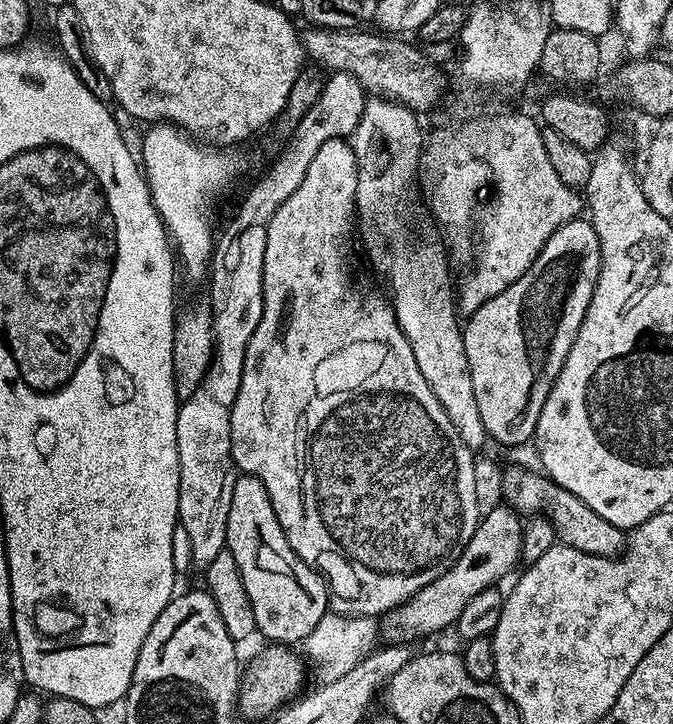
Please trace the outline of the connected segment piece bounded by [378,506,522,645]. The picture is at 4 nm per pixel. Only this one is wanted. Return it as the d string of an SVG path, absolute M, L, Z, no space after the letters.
M499 506L483 513L480 523L476 525L474 534L467 546L455 557L453 563L445 568L444 573L430 586L418 590L405 604L384 613L378 620L378 632L385 636L388 644L411 645L412 640L420 640L423 636L432 636L443 628L451 629L462 609L474 594L482 594L482 590L499 585L499 580L511 570L515 564L521 563L520 547L522 546L522 520L513 508Z

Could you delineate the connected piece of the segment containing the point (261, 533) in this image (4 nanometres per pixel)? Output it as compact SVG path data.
M243 474L237 475L234 482L234 494L230 498L230 514L226 522L226 538L228 539L226 550L230 554L234 554L234 562L238 562L238 574L242 574L242 586L246 586L246 594L250 594L250 606L254 606L254 622L256 623L257 633L261 637L264 635L266 638L265 641L268 642L275 642L285 646L299 645L310 634L310 630L314 630L314 626L318 626L318 622L324 617L324 613L329 611L330 593L327 584L324 582L324 577L315 568L311 568L309 564L302 562L302 558L298 558L298 554L294 554L294 550L290 546L286 534L278 522L278 514L274 514L274 506L266 494L266 486L262 486L262 482L258 478Z

